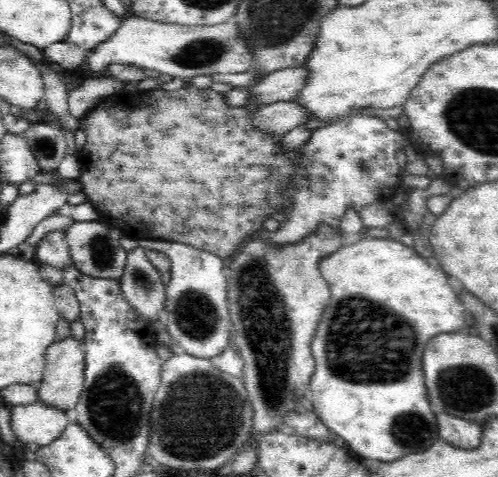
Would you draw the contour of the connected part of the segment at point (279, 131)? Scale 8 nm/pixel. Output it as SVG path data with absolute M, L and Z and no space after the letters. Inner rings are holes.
M292 100L262 105L252 115L252 120L255 120L255 128L263 128L264 132L275 132L276 136L284 136L310 118L307 108Z

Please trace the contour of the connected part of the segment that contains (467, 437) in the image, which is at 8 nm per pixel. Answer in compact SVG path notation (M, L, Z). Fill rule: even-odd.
M440 412L436 414L439 438L459 448L476 448L480 445L481 427L479 423L466 421L458 416Z

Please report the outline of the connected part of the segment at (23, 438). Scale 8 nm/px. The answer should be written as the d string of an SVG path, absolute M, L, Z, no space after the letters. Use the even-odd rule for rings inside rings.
M39 402L30 405L11 406L10 409L12 431L16 434L17 441L20 443L36 443L40 446L50 444L60 438L70 424L70 417L67 415L67 411L49 408Z

